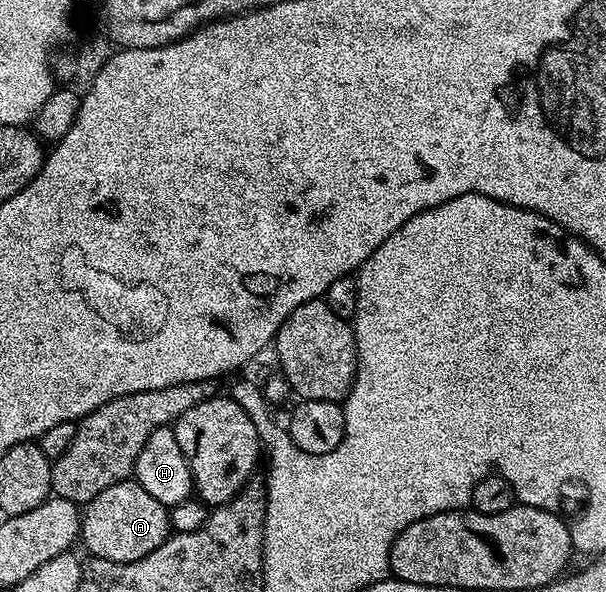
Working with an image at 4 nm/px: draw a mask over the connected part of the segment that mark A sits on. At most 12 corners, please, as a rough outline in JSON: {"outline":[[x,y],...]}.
{"outline":[[127,479],[85,502],[80,545],[112,563],[171,536],[170,510]]}

